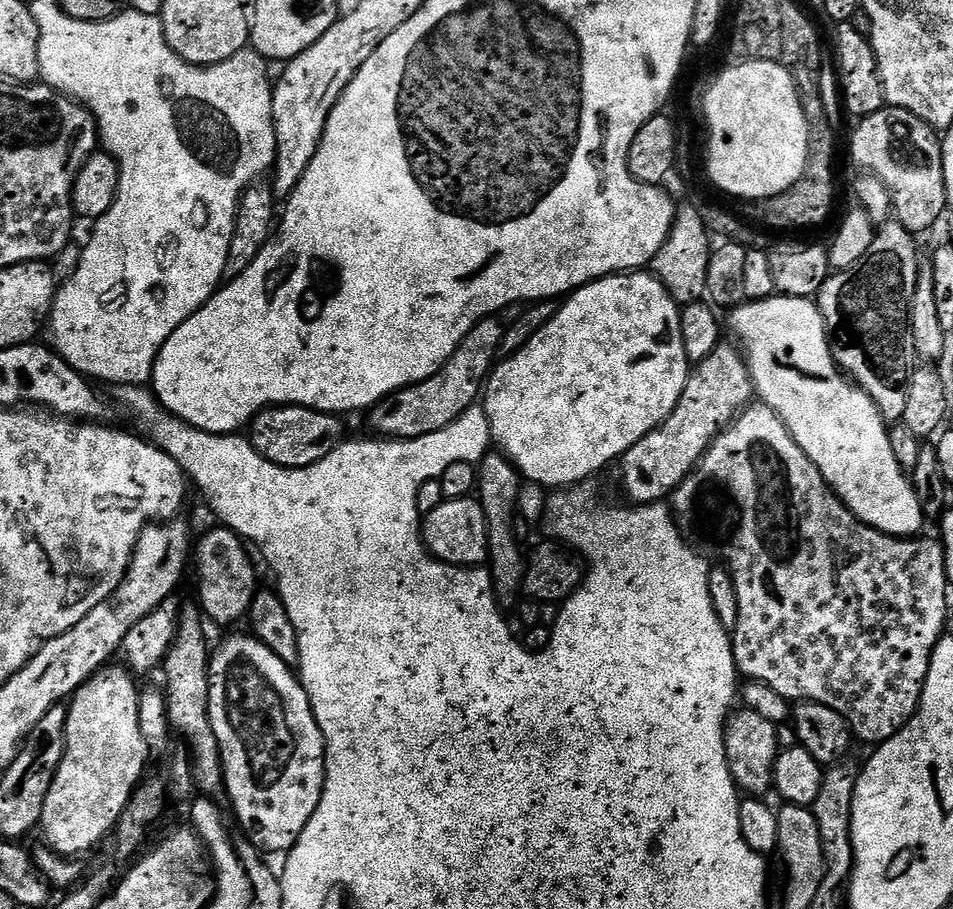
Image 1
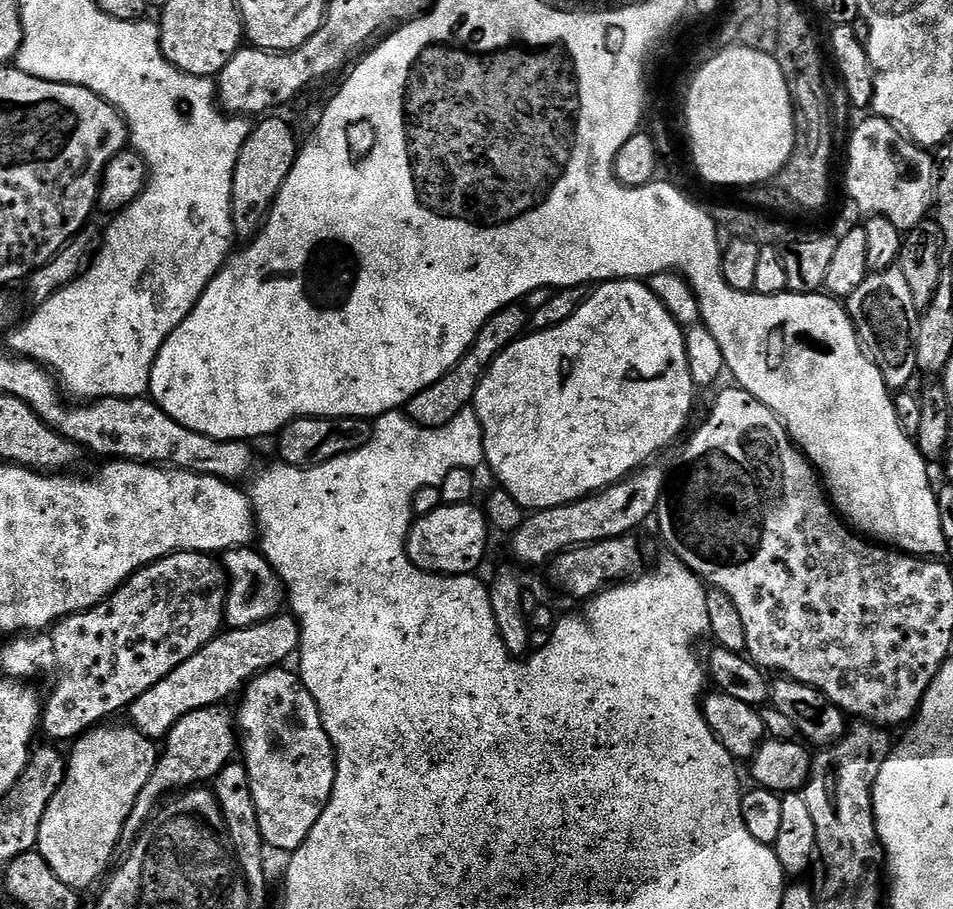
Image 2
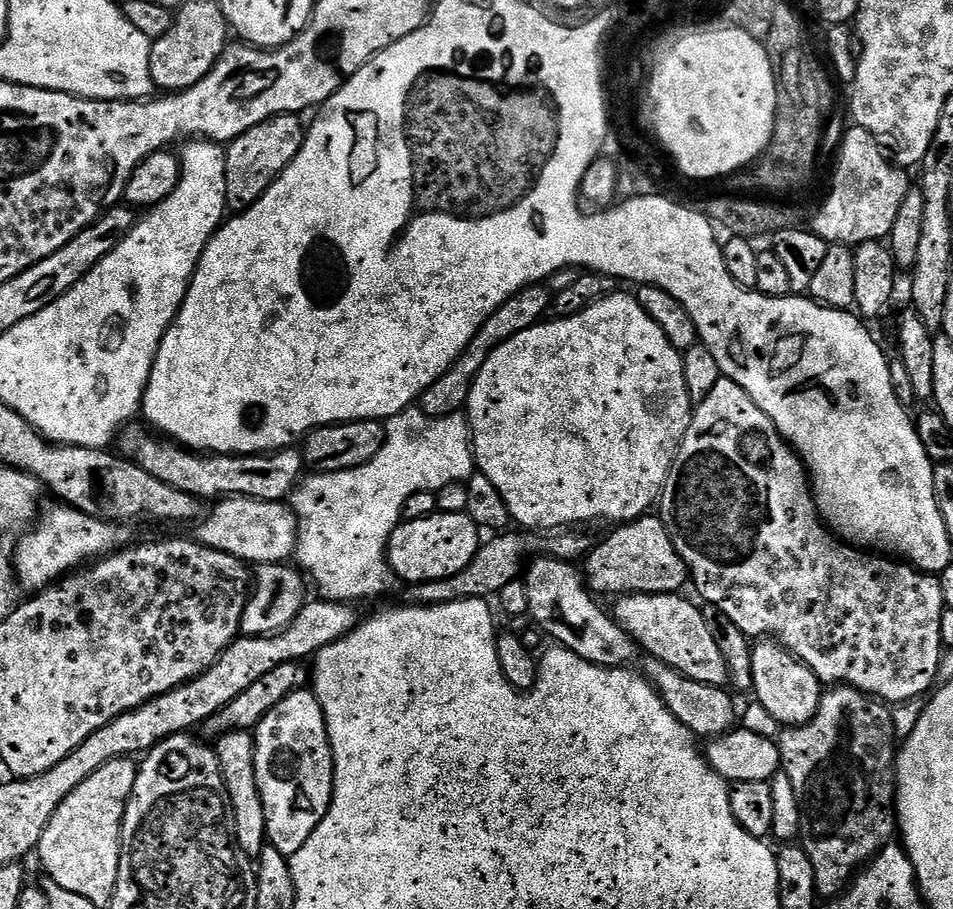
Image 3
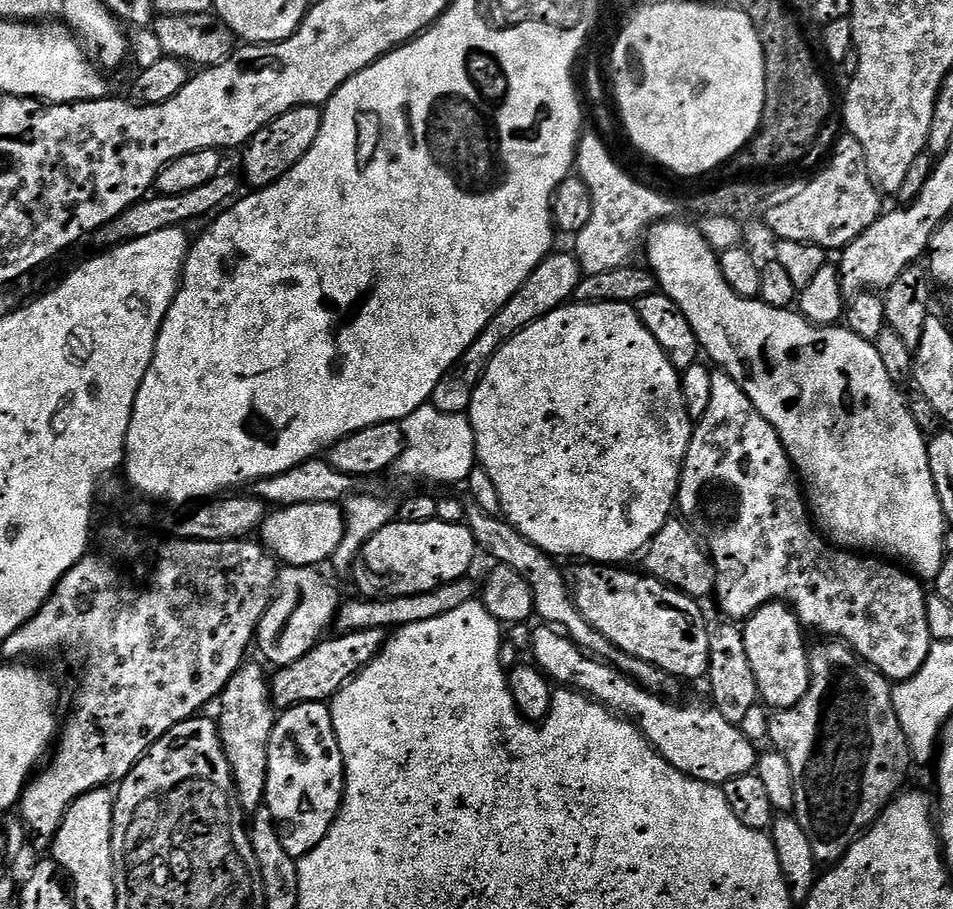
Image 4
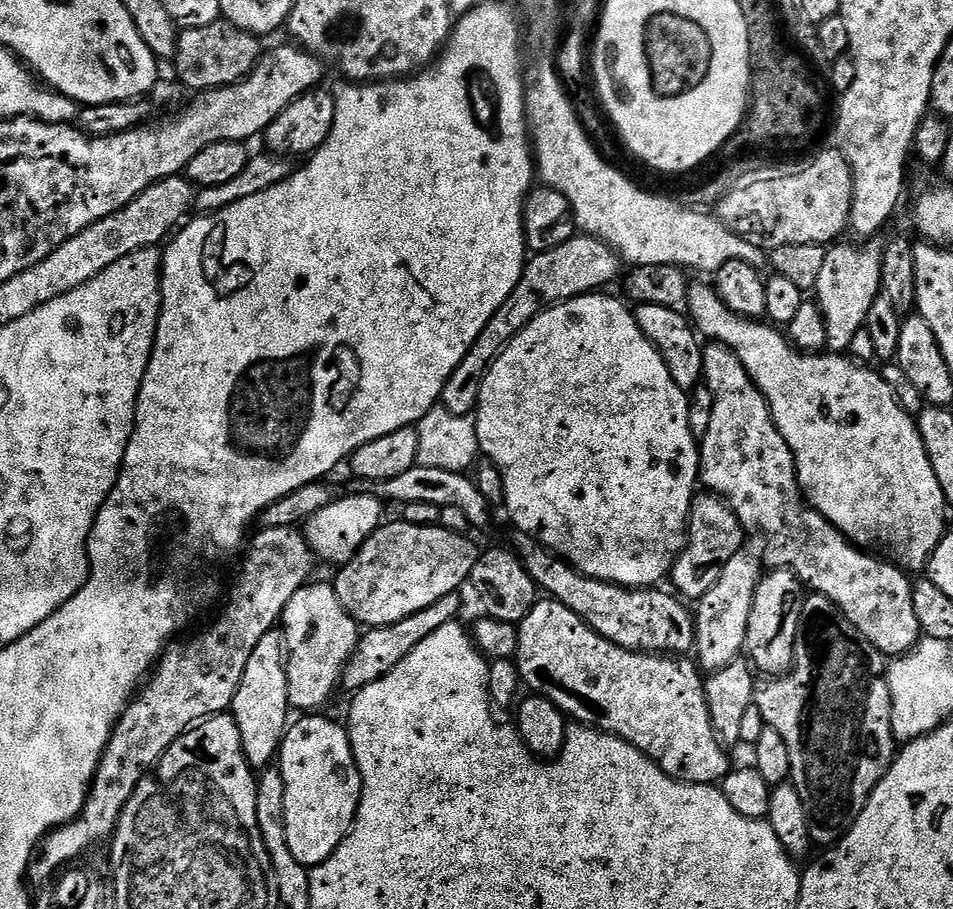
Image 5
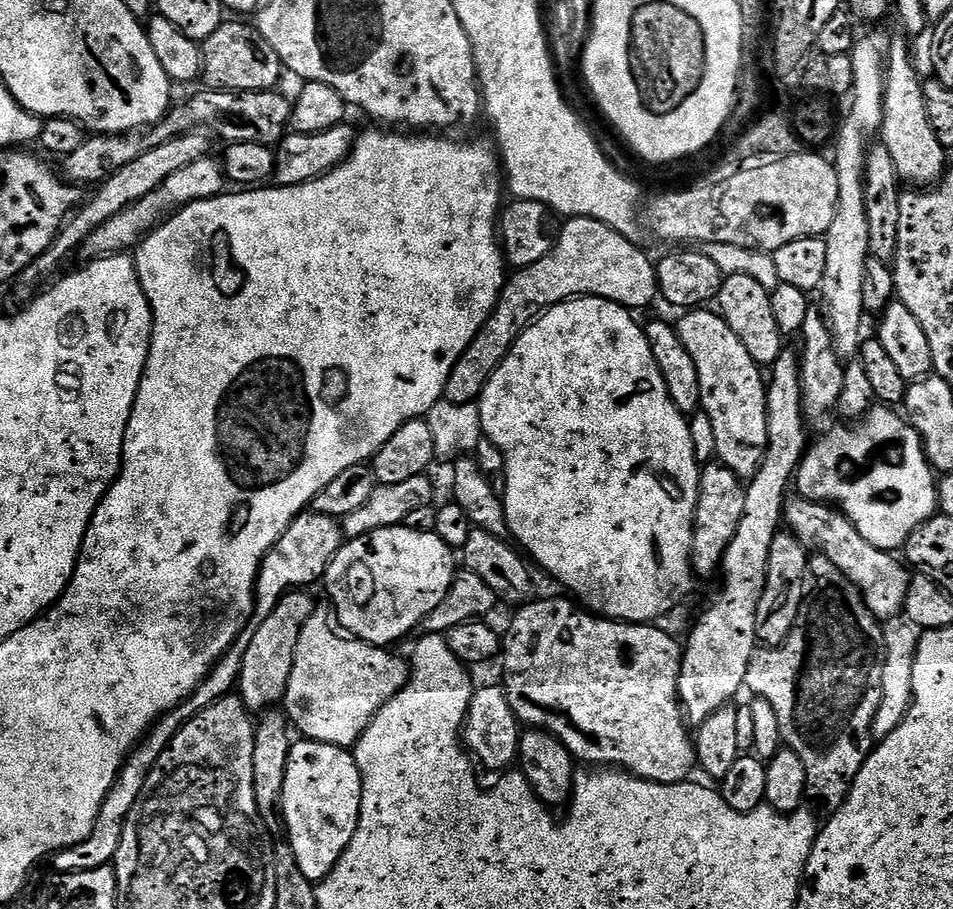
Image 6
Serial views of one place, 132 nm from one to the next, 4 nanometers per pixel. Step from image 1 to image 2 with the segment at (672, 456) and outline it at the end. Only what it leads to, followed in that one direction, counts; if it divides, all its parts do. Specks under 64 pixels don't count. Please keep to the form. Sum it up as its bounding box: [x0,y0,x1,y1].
[511,462,666,569]

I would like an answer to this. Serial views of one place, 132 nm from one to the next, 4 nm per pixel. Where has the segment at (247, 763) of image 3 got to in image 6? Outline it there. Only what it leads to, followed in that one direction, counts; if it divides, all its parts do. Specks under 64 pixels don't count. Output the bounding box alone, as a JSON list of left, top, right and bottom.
[238,590,314,714]

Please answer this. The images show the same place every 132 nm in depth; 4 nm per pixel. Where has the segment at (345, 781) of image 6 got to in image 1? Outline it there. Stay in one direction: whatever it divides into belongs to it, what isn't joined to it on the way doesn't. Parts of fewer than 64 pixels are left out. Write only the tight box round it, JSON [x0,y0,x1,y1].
[208,635,328,853]

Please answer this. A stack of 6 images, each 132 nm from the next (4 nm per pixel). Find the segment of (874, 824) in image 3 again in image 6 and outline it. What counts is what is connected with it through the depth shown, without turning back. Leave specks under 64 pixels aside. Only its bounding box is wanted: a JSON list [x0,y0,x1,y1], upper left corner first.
[744,554,885,810]

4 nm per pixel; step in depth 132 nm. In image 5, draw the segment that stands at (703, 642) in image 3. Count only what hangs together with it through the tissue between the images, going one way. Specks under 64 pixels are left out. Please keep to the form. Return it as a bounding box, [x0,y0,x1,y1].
[511,530,696,654]

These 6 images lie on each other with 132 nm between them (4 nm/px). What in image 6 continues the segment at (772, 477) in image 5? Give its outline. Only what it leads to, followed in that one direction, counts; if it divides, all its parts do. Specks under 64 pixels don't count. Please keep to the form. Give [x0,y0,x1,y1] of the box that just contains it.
[674,310,912,622]

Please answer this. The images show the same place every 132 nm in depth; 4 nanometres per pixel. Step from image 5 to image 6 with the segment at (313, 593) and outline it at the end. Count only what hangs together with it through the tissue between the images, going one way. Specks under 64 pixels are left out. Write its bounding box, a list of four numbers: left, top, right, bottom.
[282,611,410,749]

